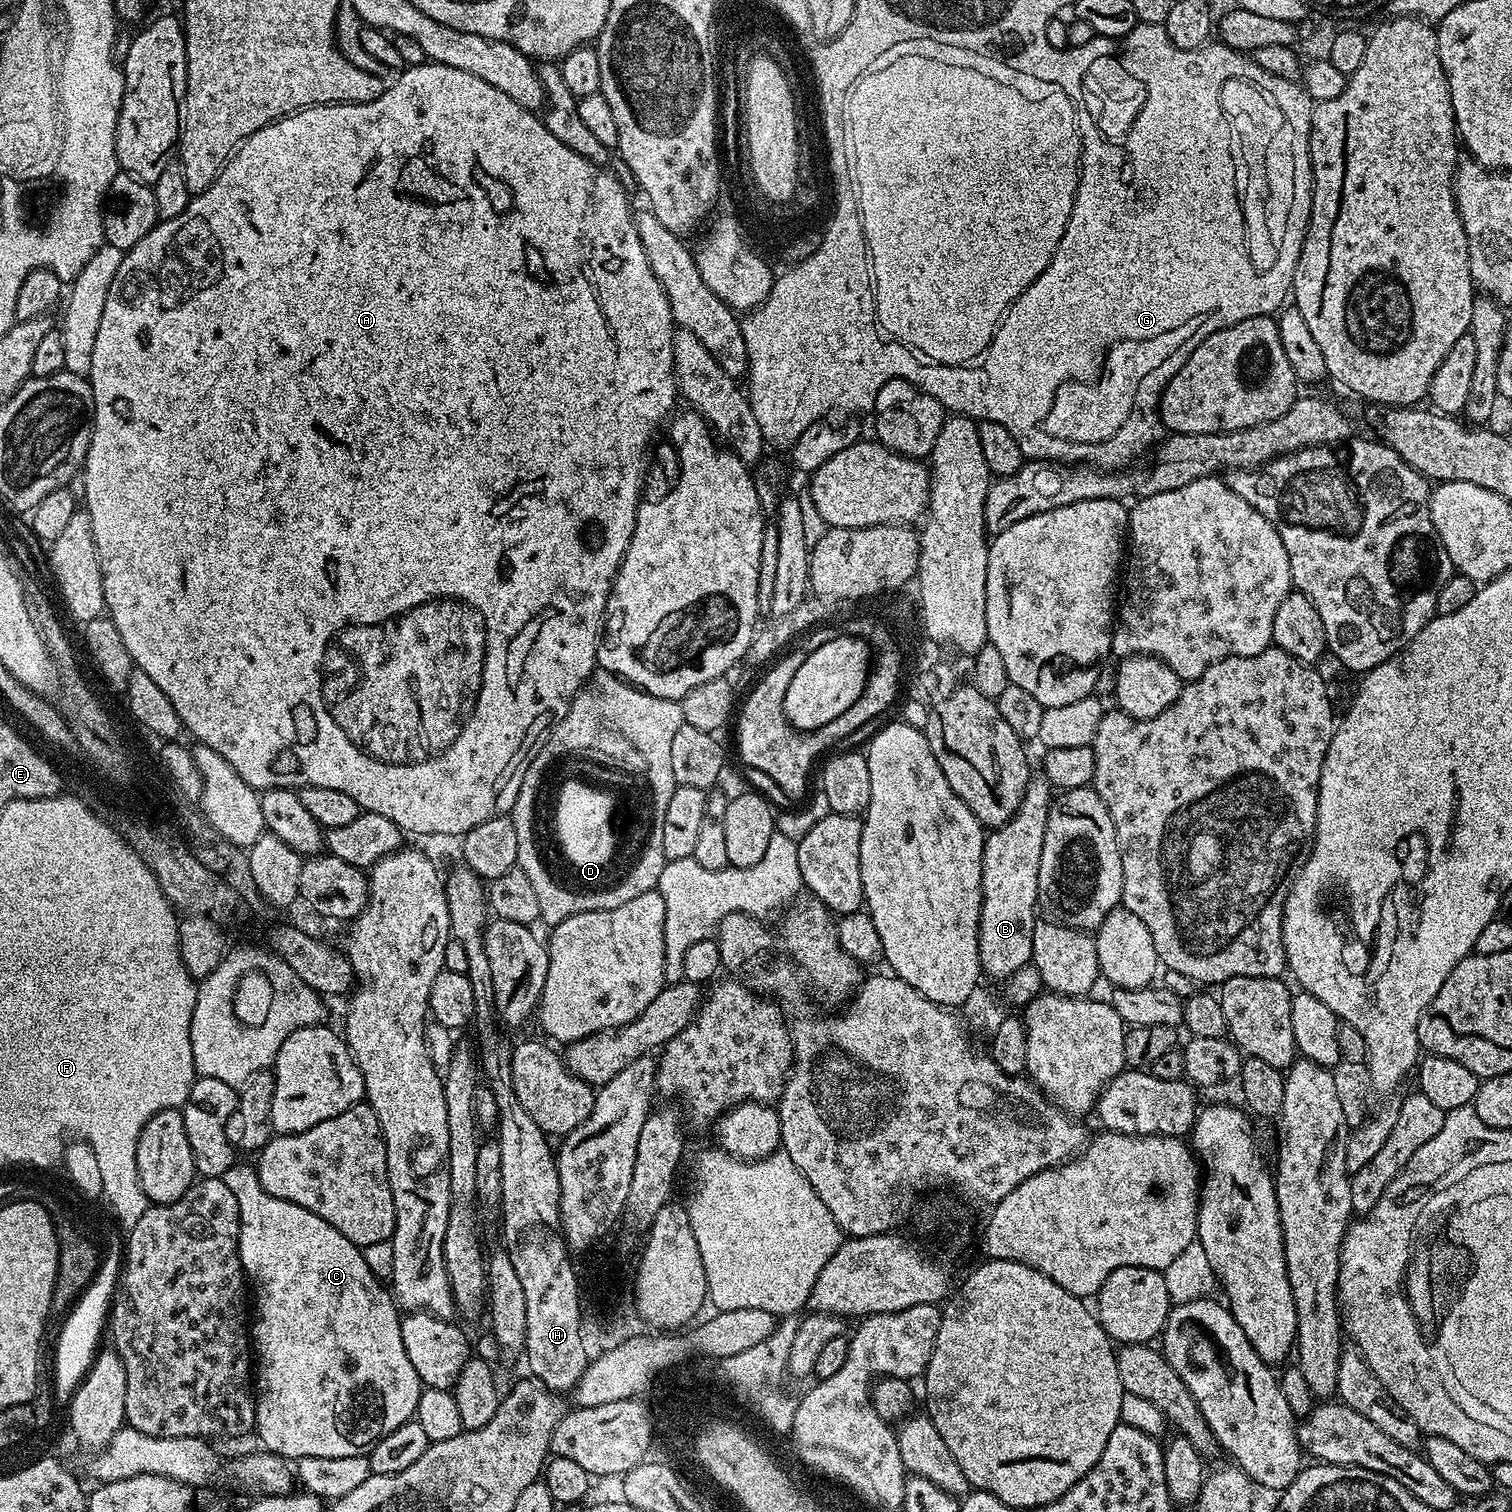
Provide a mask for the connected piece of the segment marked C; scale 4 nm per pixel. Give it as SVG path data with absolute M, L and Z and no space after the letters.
M237 1162L226 1170L222 1178L230 1190L234 1190L234 1198L238 1198L238 1214L240 1215L240 1233L238 1234L238 1254L244 1267L245 1277L256 1287L256 1308L254 1304L254 1319L250 1324L250 1344L254 1349L255 1359L258 1361L258 1371L254 1376L256 1397L256 1426L255 1435L260 1435L260 1440L267 1451L275 1456L283 1456L289 1462L300 1460L303 1456L310 1458L354 1458L363 1456L378 1443L390 1430L398 1430L407 1420L413 1419L416 1407L420 1401L422 1385L418 1378L418 1370L410 1362L406 1354L406 1346L402 1340L402 1312L393 1300L393 1294L381 1281L370 1274L370 1266L366 1266L363 1251L350 1242L330 1222L318 1218L310 1210L302 1206L294 1206L294 1202L286 1202L282 1198L274 1198L260 1184L255 1167L251 1163Z

